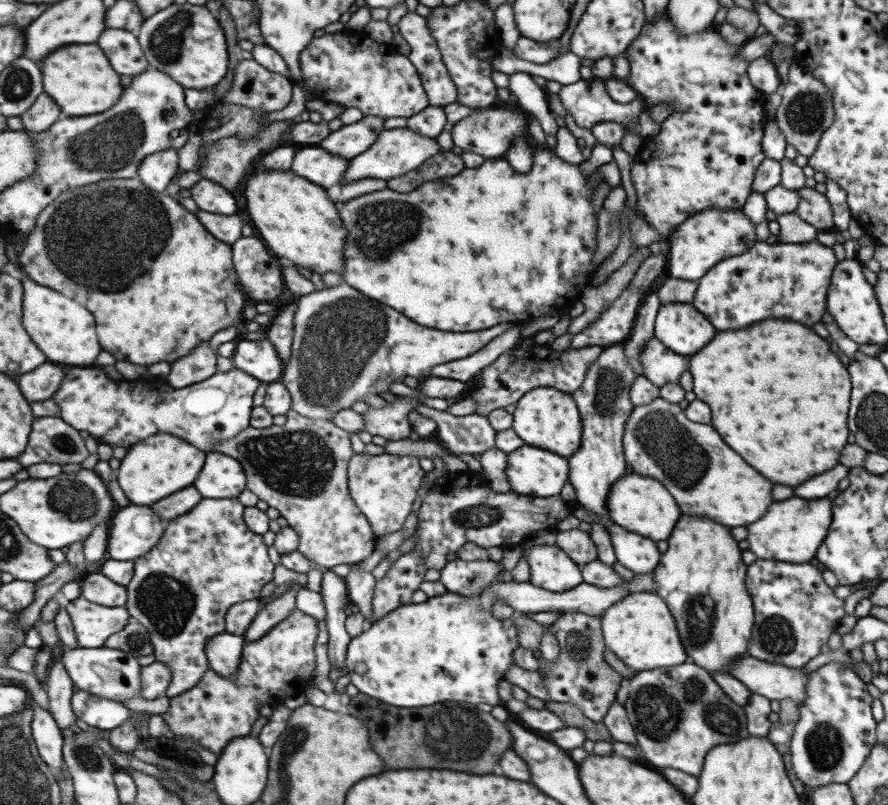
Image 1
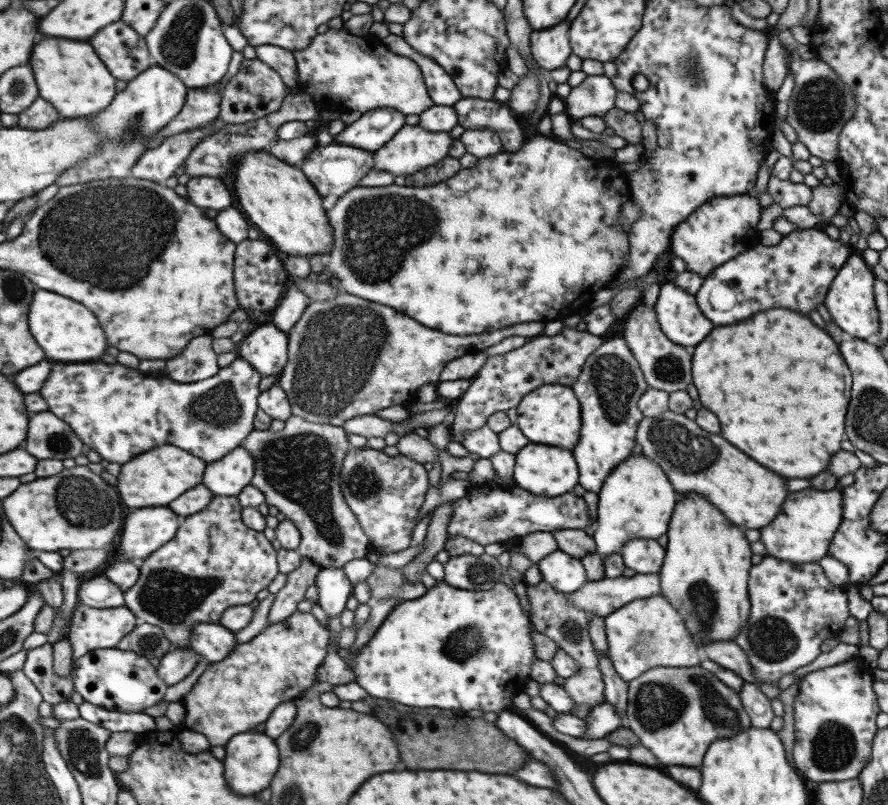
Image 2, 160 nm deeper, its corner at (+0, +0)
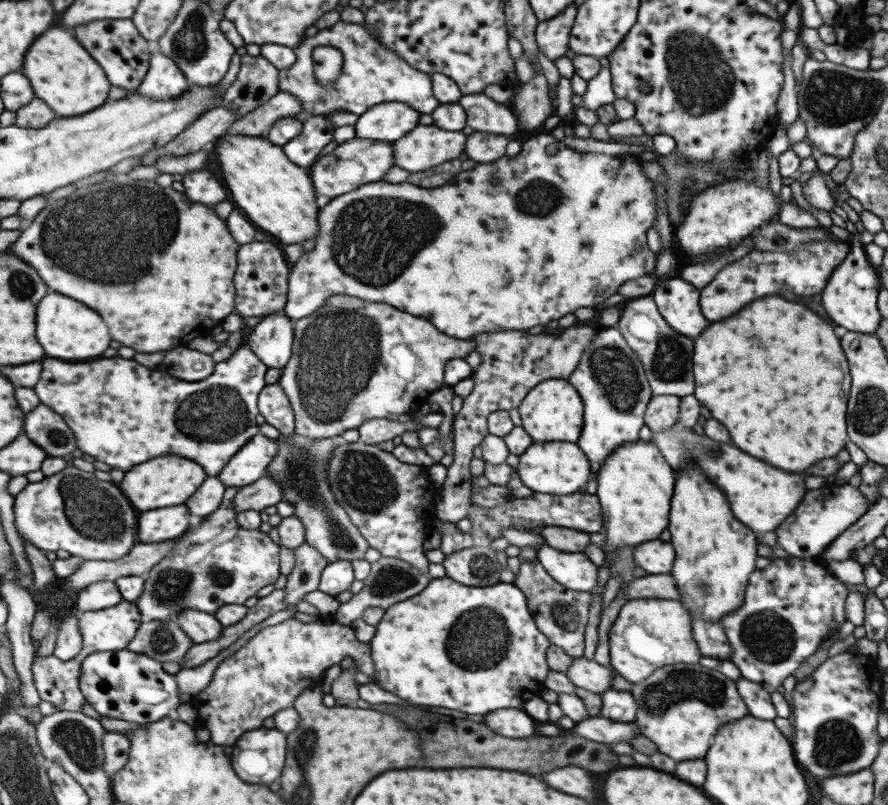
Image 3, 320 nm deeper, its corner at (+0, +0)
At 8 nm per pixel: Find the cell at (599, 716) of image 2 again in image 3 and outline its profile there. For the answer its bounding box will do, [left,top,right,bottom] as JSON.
[600,690,636,722]

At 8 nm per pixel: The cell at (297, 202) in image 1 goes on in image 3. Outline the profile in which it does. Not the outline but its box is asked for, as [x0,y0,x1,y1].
[213,136,317,245]

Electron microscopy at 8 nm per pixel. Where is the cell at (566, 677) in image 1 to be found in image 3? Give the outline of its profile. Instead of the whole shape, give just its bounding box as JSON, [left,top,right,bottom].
[512,558,591,657]

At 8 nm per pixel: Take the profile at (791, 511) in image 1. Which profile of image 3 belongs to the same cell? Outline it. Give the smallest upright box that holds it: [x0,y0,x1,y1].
[775,483,870,561]

